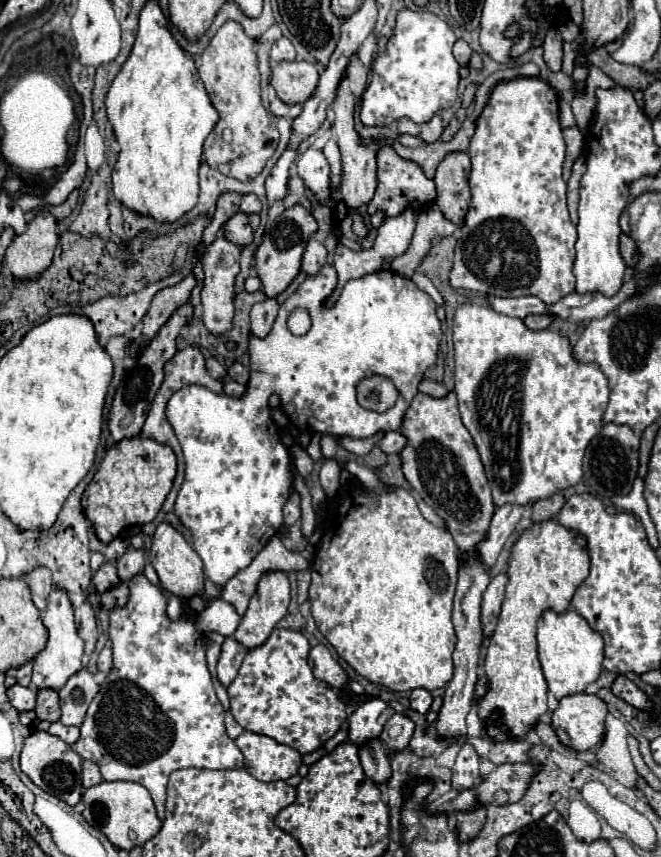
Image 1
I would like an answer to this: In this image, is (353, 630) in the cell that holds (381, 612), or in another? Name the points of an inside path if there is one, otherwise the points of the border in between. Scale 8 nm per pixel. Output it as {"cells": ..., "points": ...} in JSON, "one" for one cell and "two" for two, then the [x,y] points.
{"cells":"one","points":[[368,625]]}

